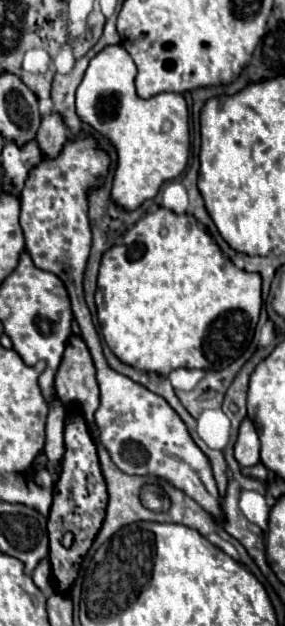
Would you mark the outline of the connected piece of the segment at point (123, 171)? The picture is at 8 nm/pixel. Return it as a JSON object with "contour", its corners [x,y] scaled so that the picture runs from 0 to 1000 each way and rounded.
{"contour":[[[382,72],[319,94],[270,142],[270,184],[333,209],[382,219],[411,238],[411,273],[396,283],[389,315],[439,334],[481,334],[509,318],[537,318],[579,289],[600,289],[642,276],[663,254],[663,177],[642,152],[558,149],[502,158],[481,152],[474,123],[481,110],[460,88],[425,72]]]}

